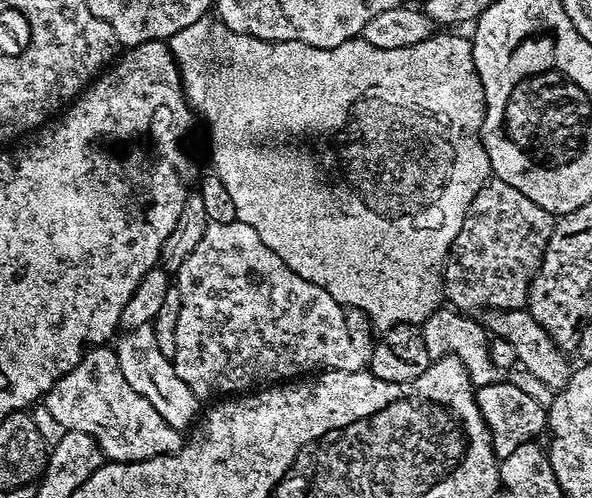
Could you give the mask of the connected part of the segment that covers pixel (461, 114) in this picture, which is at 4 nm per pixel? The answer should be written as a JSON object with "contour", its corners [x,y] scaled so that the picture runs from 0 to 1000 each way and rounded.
{"contour":[[[346,32],[336,36],[321,56],[307,56],[292,76],[282,78],[284,98],[289,100],[297,135],[304,141],[304,167],[311,173],[311,189],[318,197],[318,211],[324,215],[333,231],[345,235],[345,245],[351,251],[351,277],[358,283],[358,333],[356,339],[382,369],[382,386],[389,386],[389,402],[395,402],[399,436],[404,444],[422,450],[436,474],[443,474],[443,490],[456,498],[456,506],[470,506],[476,522],[510,562],[524,562],[524,570],[537,570],[537,578],[551,578],[564,602],[571,602],[574,612],[596,622],[608,622],[622,637],[623,647],[637,665],[657,663],[672,651],[693,651],[709,655],[721,643],[735,622],[745,620],[750,598],[750,518],[757,512],[760,490],[767,474],[780,458],[780,442],[807,386],[818,367],[824,363],[831,349],[831,331],[818,303],[818,289],[811,281],[811,251],[818,245],[818,179],[811,167],[807,145],[801,137],[801,112],[797,110],[797,86],[789,74],[775,76],[770,64],[736,64],[728,76],[721,76],[713,88],[699,88],[693,96],[659,96],[657,100],[640,100],[632,96],[632,88],[617,84],[613,74],[595,76],[584,86],[564,96],[534,96],[524,88],[503,84],[453,84],[448,78],[436,78],[426,70],[399,68],[382,52],[382,48],[365,32]]]}

